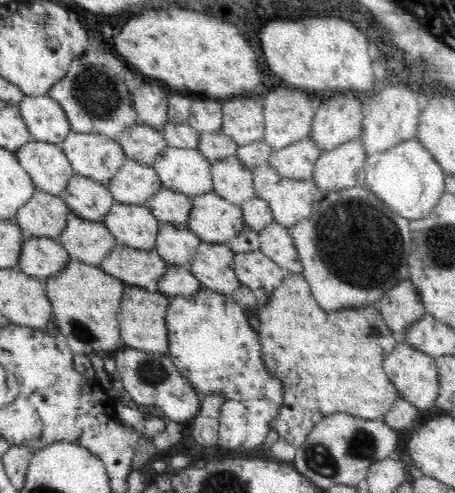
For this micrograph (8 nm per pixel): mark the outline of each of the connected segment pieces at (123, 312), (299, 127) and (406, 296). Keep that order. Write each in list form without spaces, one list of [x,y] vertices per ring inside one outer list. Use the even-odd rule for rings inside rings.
[[[126,285],[124,298],[118,314],[123,347],[130,347],[148,353],[164,353],[169,350],[168,329],[164,320],[169,305],[169,296],[160,292],[148,292],[144,288]]]
[[[280,86],[280,88],[276,88],[270,94],[262,92],[261,97],[263,101],[263,117],[265,120],[263,140],[266,144],[269,144],[272,150],[282,149],[309,137],[315,115],[311,102],[312,96],[308,98],[304,94],[304,91],[300,91],[294,86],[292,88]]]
[[[408,278],[384,292],[377,309],[392,332],[404,332],[424,316],[425,306],[412,280]]]

